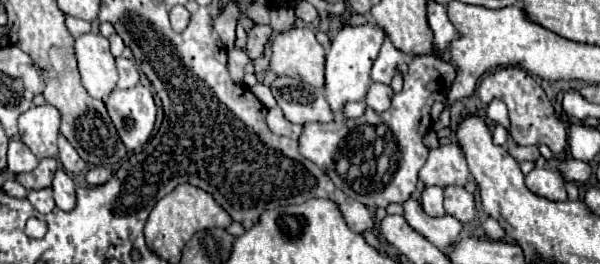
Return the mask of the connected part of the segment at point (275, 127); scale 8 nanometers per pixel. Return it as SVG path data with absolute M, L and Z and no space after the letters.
M270 108L270 110L268 110L268 114L266 114L266 124L268 124L268 128L270 128L274 134L278 134L278 136L288 136L288 138L292 138L292 140L298 140L300 132L302 132L302 126L288 122L288 120L284 118L284 114L280 112L280 108Z

